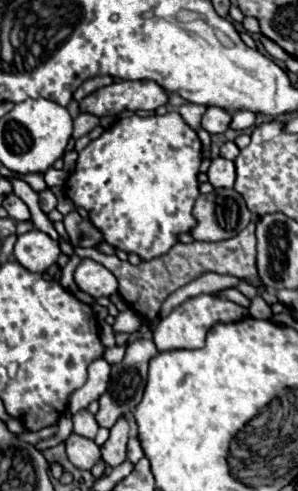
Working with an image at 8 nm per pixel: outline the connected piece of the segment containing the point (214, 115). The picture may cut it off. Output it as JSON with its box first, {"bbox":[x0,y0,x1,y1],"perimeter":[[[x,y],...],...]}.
{"bbox":[202,108,230,134],"perimeter":[[[208,108],[202,116],[202,128],[208,134],[222,134],[228,130],[228,122],[230,122],[230,114],[226,110],[216,110],[216,108]]]}

